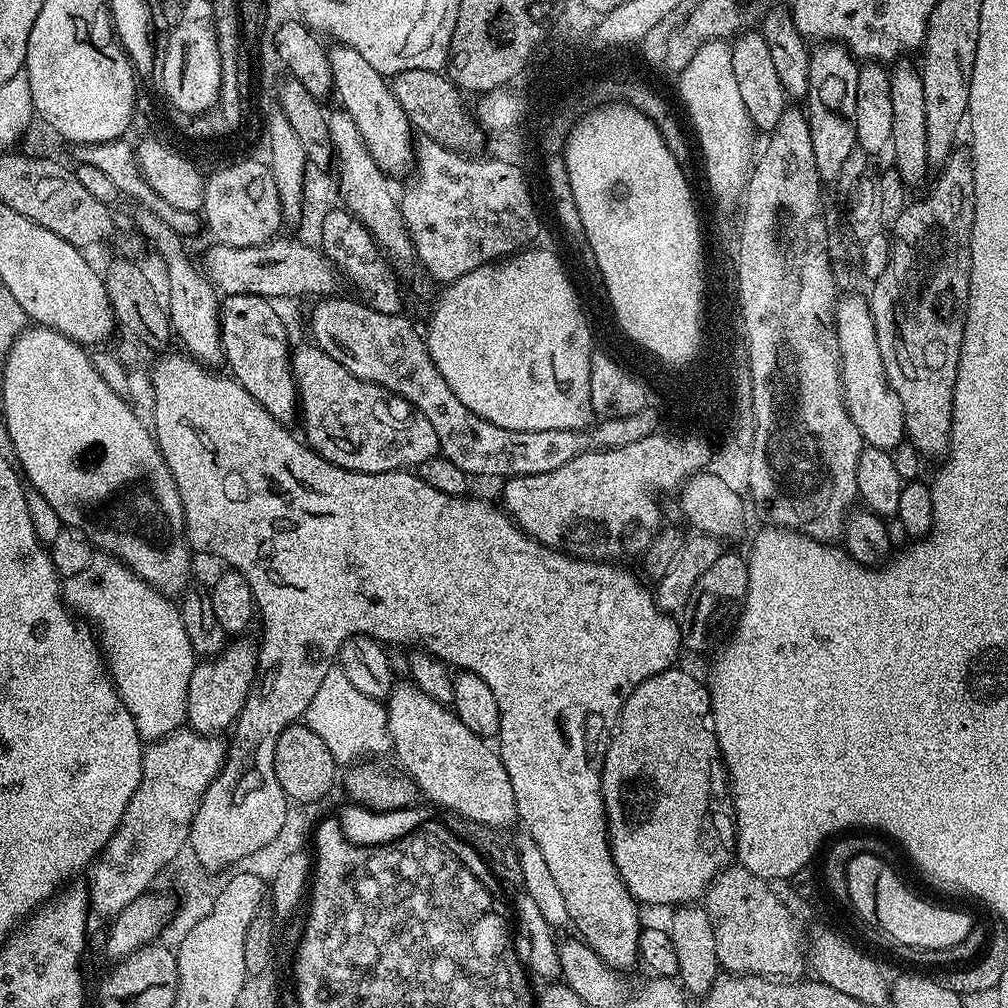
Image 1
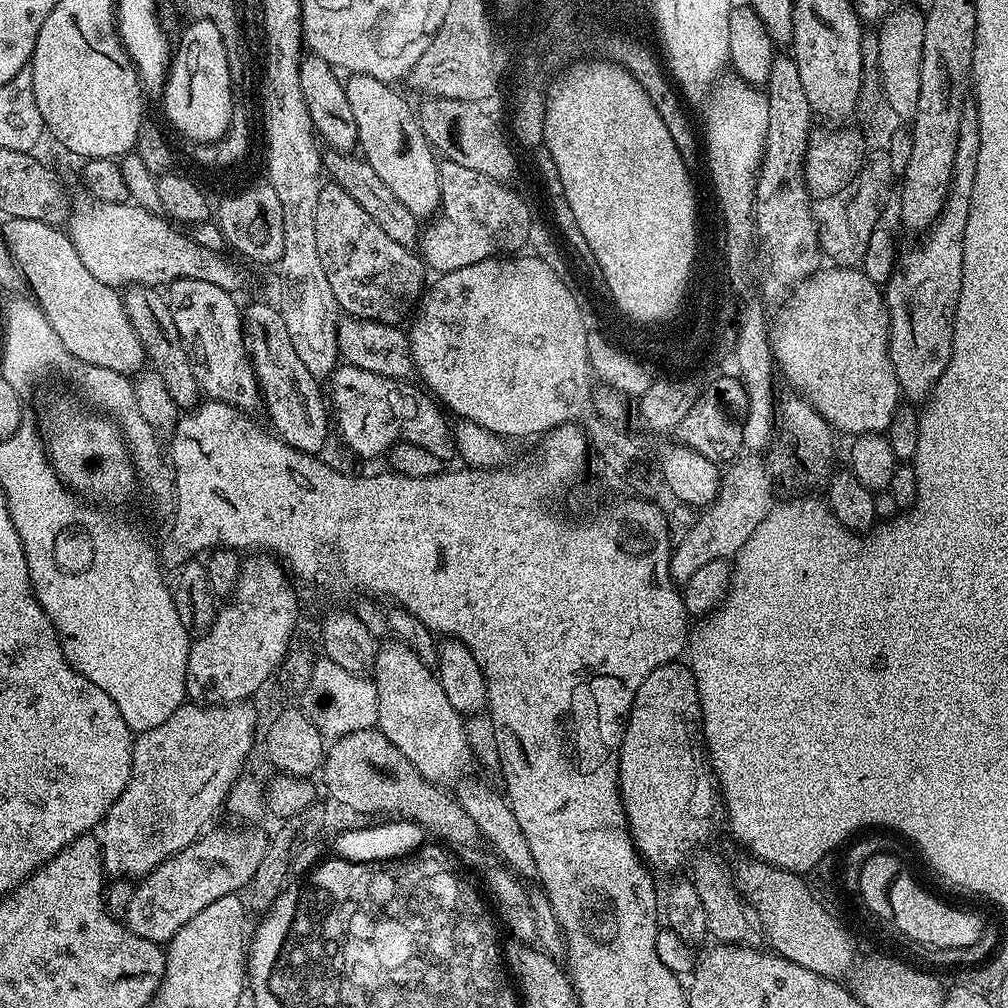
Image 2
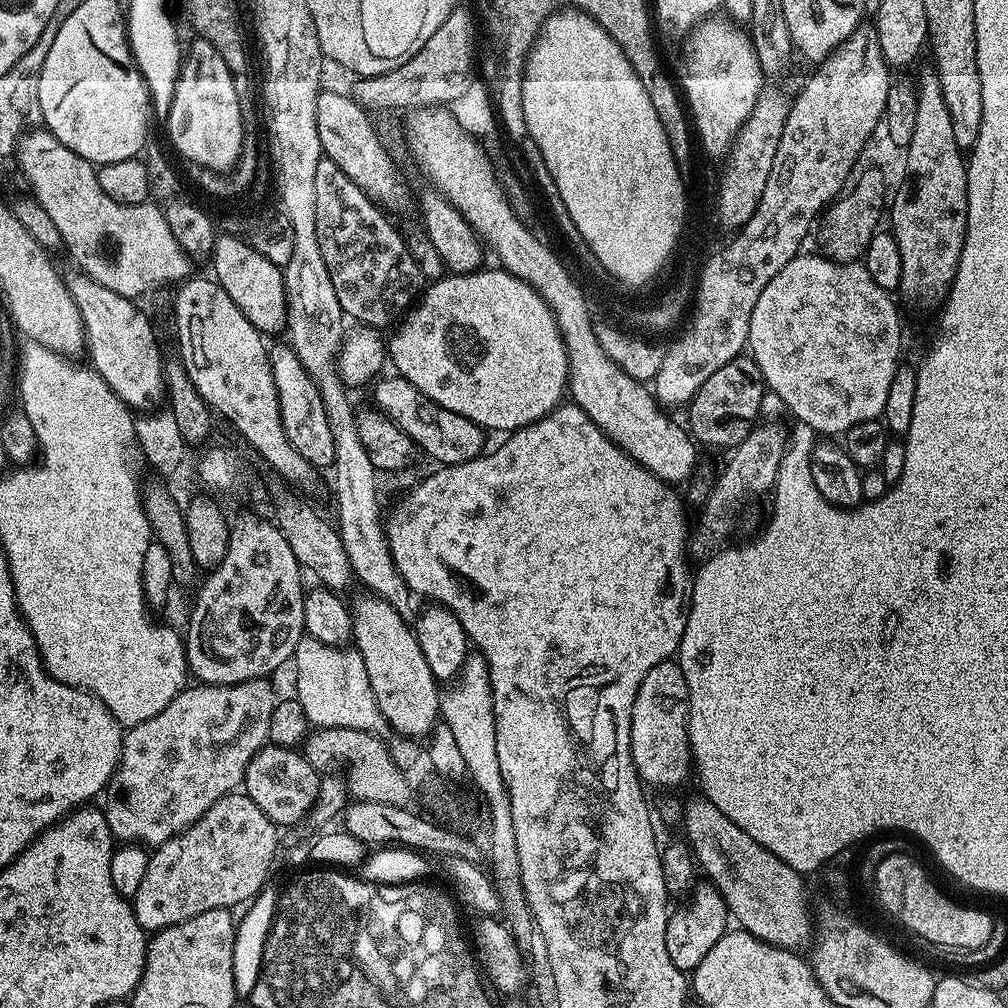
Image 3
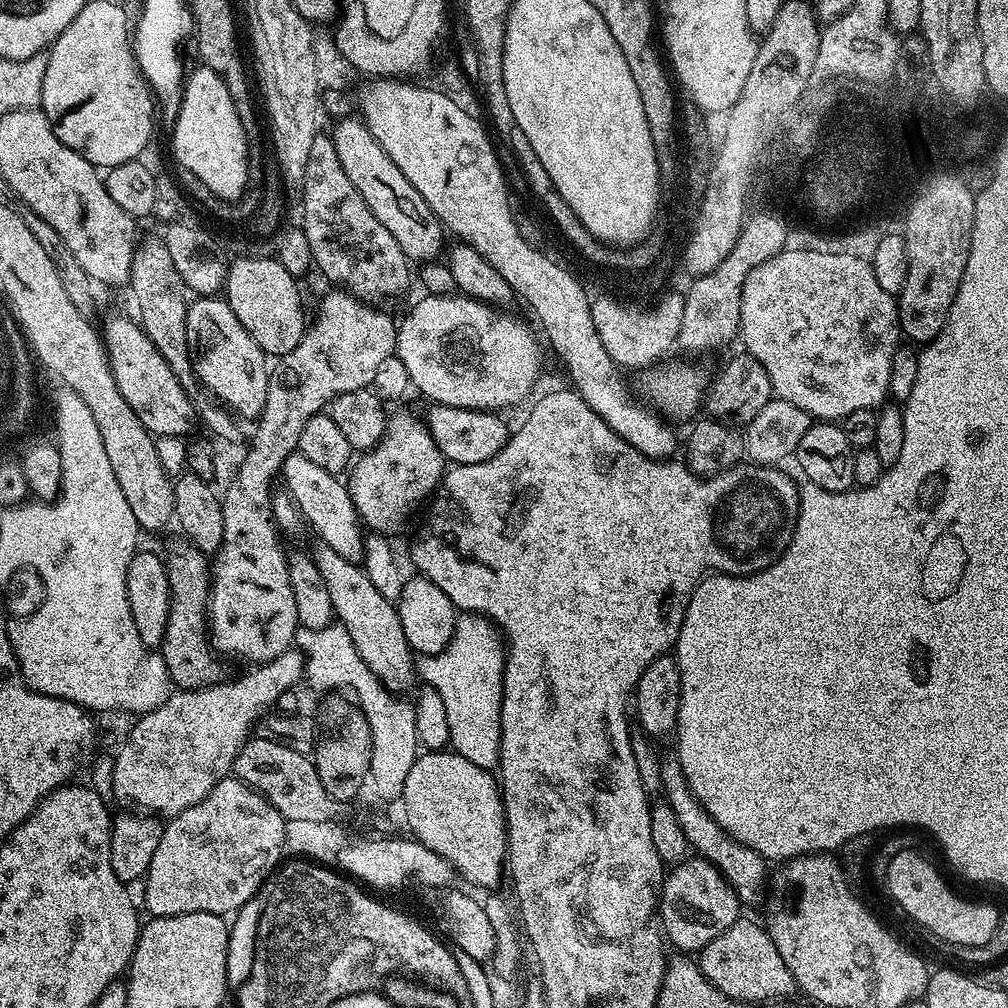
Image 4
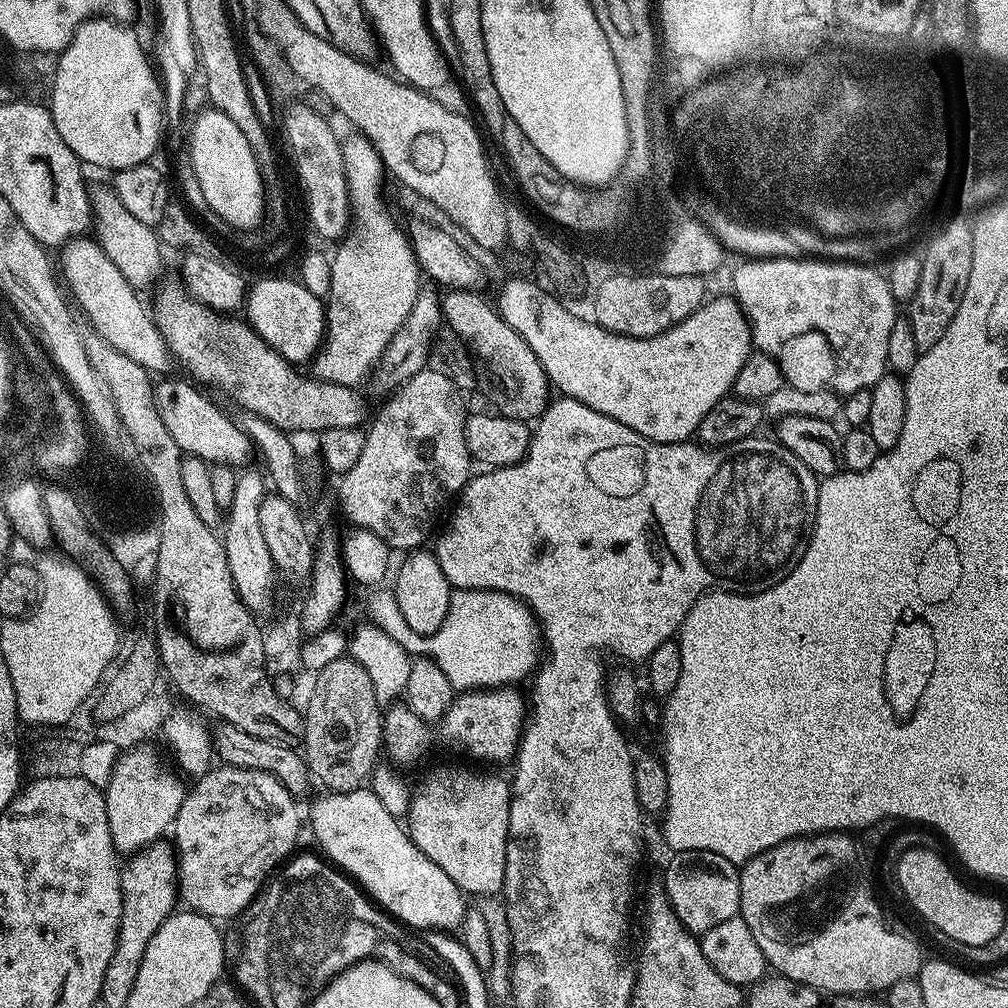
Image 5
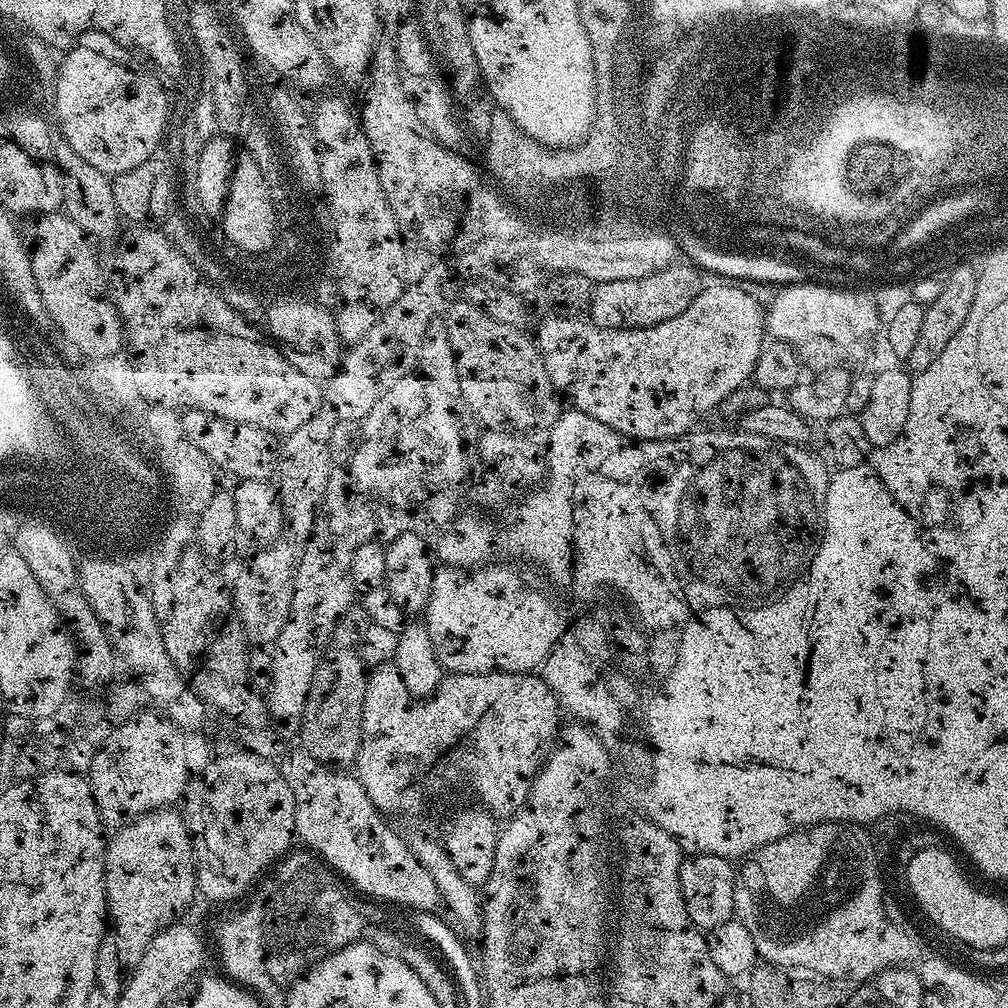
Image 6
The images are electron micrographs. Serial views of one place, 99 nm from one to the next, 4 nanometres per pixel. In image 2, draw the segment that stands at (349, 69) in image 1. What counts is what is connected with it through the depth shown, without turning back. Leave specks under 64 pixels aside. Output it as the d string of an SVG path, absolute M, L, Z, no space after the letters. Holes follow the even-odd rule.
M361 72L347 77L344 89L358 126L358 148L363 159L374 166L378 178L390 186L390 191L406 205L410 214L430 218L440 209L438 156L429 144L414 108L404 101L402 93L392 88L395 87L389 81L370 78Z

